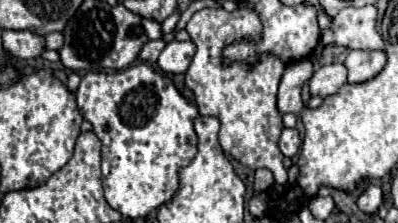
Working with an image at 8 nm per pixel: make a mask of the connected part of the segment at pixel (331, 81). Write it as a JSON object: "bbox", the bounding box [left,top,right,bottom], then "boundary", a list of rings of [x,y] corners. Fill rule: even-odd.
{"bbox":[309,64,347,98],"boundary":[[[343,64],[321,66],[317,72],[313,72],[309,80],[309,92],[311,96],[327,98],[335,94],[345,82],[347,82],[347,68]]]}

